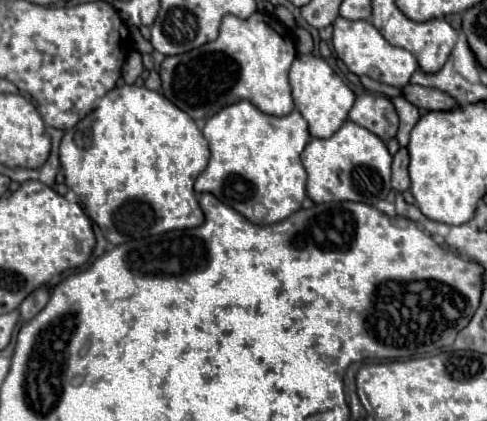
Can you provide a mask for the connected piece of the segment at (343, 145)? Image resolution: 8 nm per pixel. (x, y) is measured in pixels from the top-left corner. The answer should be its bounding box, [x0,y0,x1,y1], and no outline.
[301,121,391,205]

